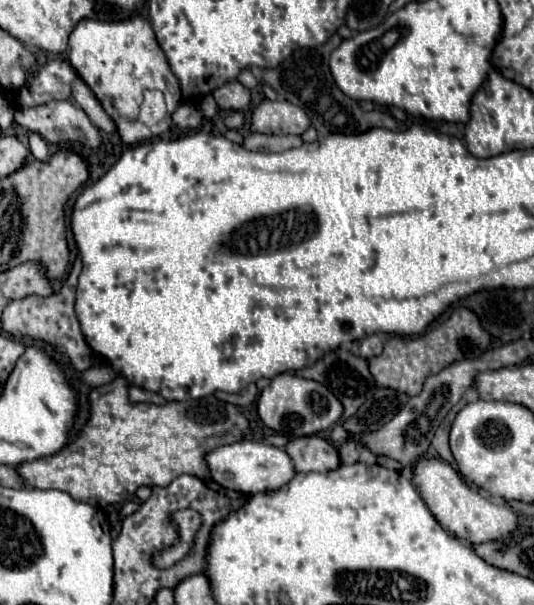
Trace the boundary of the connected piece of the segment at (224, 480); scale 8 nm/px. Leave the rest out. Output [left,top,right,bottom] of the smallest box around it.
[205,439,295,495]

